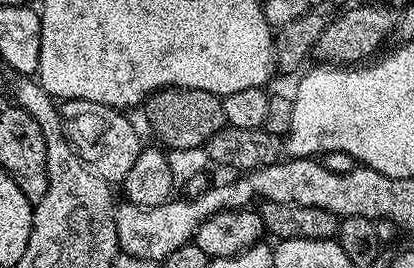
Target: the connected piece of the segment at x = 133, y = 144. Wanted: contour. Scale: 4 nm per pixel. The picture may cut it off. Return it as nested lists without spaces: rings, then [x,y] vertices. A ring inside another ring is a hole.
[[[68,99],[61,104],[62,124],[76,153],[100,178],[111,185],[122,185],[132,165],[144,148],[144,142],[129,114],[116,107],[105,107],[96,101]]]

